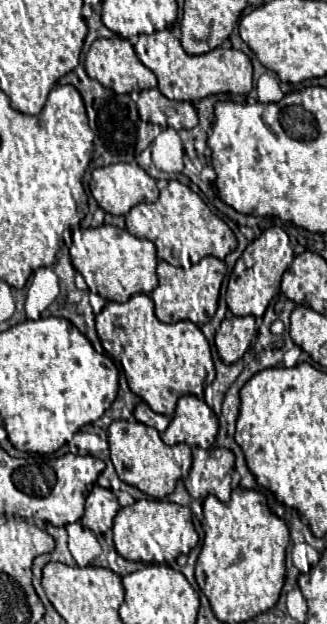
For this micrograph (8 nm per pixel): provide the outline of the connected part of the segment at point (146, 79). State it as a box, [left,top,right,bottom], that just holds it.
[85,36,157,94]

